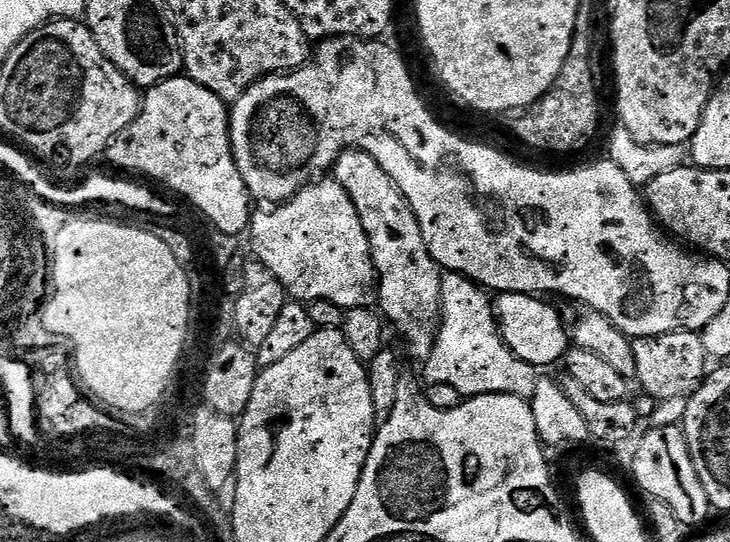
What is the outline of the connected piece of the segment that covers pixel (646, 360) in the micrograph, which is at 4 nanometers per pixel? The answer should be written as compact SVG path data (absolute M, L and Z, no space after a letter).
M667 332L661 336L638 336L632 340L635 379L640 380L642 392L658 401L666 398L689 397L701 384L709 371L710 357L702 346L700 332Z

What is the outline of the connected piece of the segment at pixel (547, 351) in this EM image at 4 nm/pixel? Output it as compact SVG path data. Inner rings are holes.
M501 292L494 300L496 324L500 327L500 336L506 342L506 346L515 354L517 360L526 362L537 370L548 368L551 364L559 365L570 348L568 332L564 329L559 307L555 303L547 304L544 300L547 299L527 292Z

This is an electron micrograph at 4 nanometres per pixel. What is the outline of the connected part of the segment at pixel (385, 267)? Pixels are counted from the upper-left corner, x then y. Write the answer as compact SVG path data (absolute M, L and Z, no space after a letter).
M344 148L334 165L334 178L350 194L350 202L354 202L354 210L358 210L358 219L362 221L362 230L366 230L366 238L370 242L370 254L376 267L376 279L378 281L378 305L383 319L389 325L396 327L398 335L404 339L408 352L417 362L428 359L428 355L434 350L436 337L440 334L440 295L442 294L442 282L440 277L442 269L436 259L430 254L426 242L422 238L422 230L418 226L418 218L410 206L410 202L398 190L398 186L374 162L370 154L363 152L361 148Z

